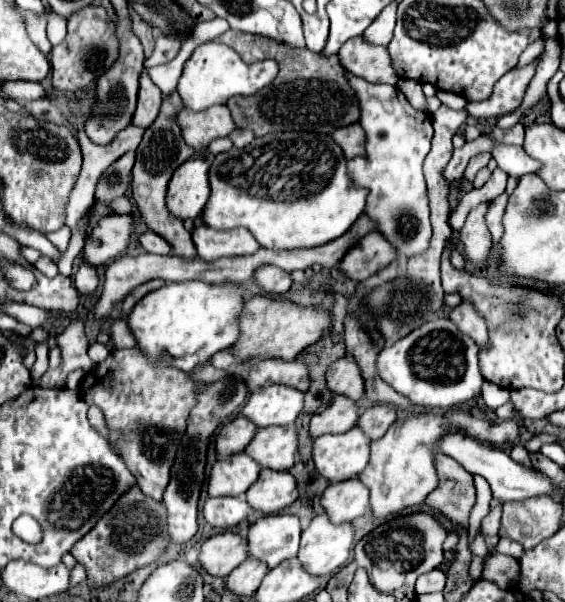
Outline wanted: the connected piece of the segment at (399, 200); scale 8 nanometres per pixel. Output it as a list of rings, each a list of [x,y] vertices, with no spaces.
[[[344,71],[344,77],[360,105],[358,123],[364,131],[368,129],[364,155],[348,161],[348,177],[352,183],[368,189],[364,215],[374,221],[376,229],[396,249],[398,257],[410,259],[414,255],[422,255],[432,237],[426,179],[422,173],[422,163],[430,151],[430,141],[434,135],[432,119],[412,109],[398,87],[368,83],[350,71]]]

